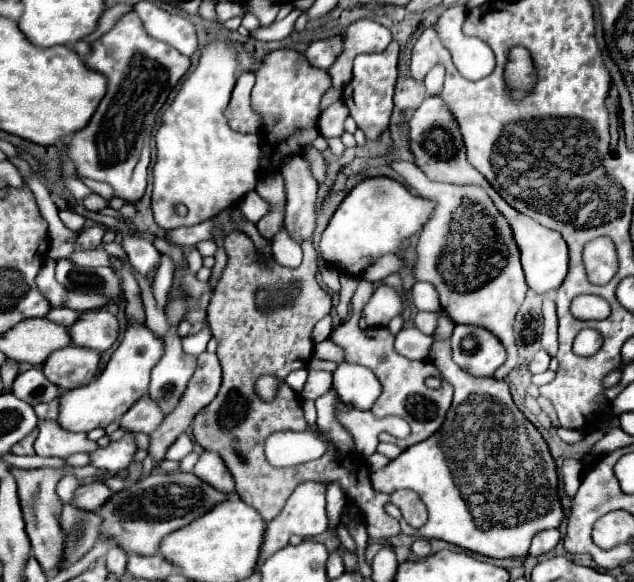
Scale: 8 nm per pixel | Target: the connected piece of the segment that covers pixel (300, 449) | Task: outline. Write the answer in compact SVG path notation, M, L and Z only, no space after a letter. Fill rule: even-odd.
M304 400L302 410L306 414L308 428L302 432L274 432L266 440L266 458L272 466L288 468L302 462L308 462L308 452L314 458L320 458L328 452L328 444L320 440L316 430L316 406L314 400Z

